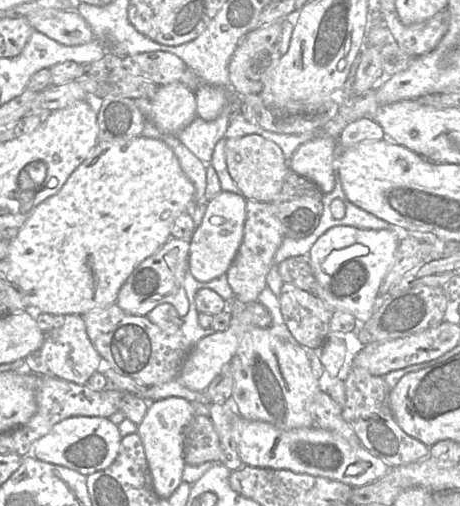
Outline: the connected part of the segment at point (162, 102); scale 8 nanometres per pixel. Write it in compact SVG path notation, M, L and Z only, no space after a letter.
M180 82L159 85L150 99L150 114L146 116L147 121L152 121L161 132L172 135L178 135L196 117L196 94Z

